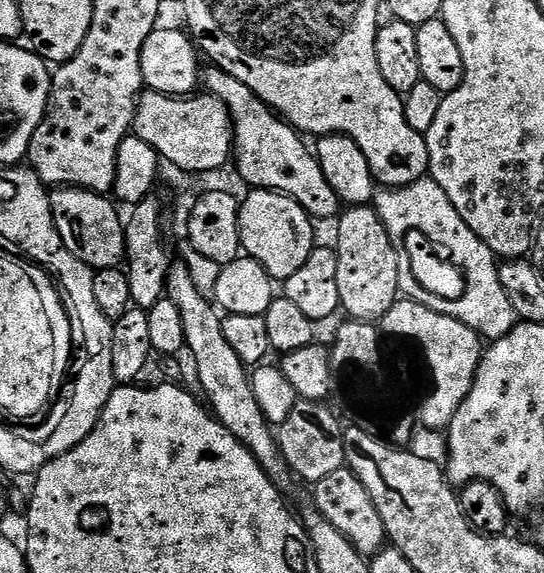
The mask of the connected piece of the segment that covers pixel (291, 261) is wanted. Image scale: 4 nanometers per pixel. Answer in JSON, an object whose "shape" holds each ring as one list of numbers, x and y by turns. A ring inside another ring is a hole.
{"shape":[[267,188,250,190,245,193,238,209,242,252,251,256,268,270,275,282,284,282,308,262,308,254,316,246,314,240,315,221,296,201,282,192,270,192]]}

